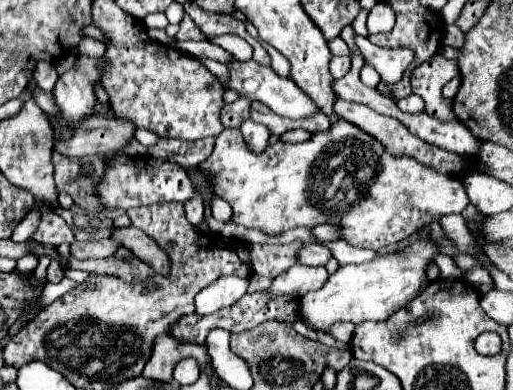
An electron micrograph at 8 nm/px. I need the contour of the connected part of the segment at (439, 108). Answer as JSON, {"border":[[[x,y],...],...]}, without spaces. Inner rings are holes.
{"border":[[[433,55],[429,61],[421,63],[417,69],[413,69],[411,75],[411,89],[425,101],[425,113],[451,121],[453,117],[453,101],[445,99],[441,95],[441,89],[445,83],[449,83],[455,75],[459,75],[457,63],[445,59],[443,55]]]}

